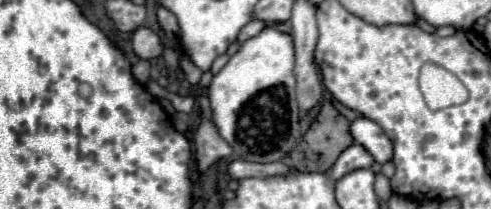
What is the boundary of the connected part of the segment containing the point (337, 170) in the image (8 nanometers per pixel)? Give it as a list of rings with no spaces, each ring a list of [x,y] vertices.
[[[351,144],[347,150],[341,152],[341,156],[337,158],[333,170],[331,170],[331,176],[335,180],[343,178],[345,174],[353,172],[353,170],[359,170],[359,168],[371,168],[373,164],[373,156],[361,146],[361,144]]]

